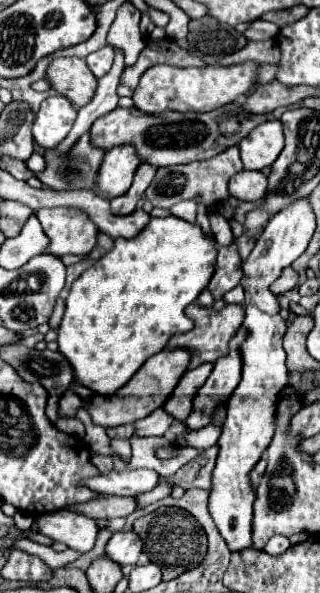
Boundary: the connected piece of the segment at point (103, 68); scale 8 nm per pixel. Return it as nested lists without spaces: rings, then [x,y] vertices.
[[[106,45],[106,47],[90,53],[90,55],[86,57],[86,63],[88,63],[90,71],[94,73],[94,77],[100,79],[100,77],[104,77],[104,75],[108,73],[108,69],[110,69],[112,63],[114,63],[114,49],[112,49],[110,45]]]

